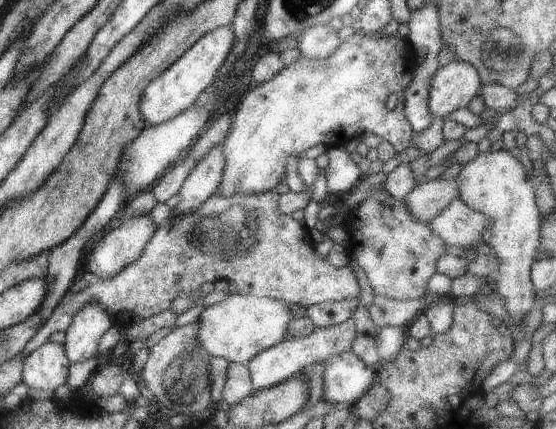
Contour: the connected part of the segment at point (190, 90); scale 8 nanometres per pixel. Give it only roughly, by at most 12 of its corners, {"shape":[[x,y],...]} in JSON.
{"shape":[[216,28],[142,92],[150,125],[186,110],[212,86],[234,33]]}

